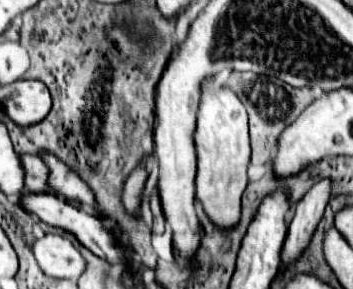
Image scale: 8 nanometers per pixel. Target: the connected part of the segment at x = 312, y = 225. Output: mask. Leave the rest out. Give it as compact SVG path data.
M320 180L298 202L296 214L290 222L284 248L282 248L282 270L286 270L290 262L296 262L302 256L302 252L310 246L310 240L324 216L328 196L330 196L330 180Z

